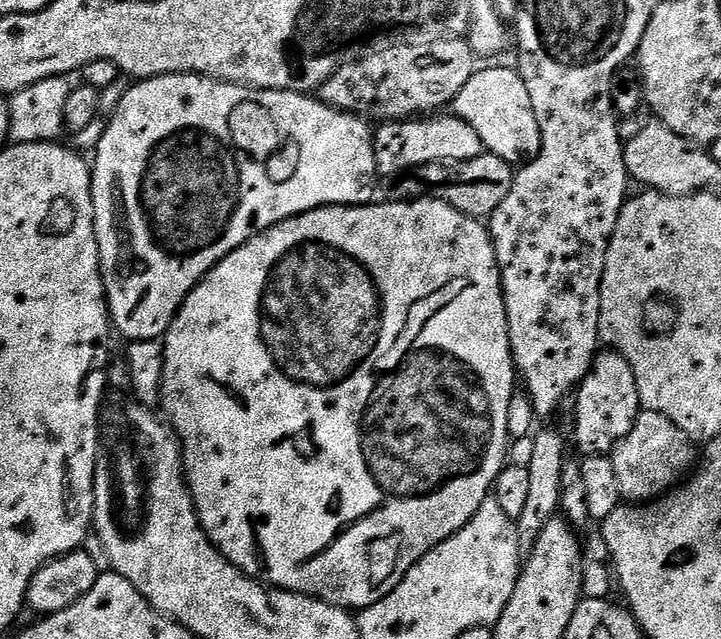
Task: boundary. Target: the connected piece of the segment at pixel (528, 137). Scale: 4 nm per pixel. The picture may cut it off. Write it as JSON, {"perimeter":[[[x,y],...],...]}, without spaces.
{"perimeter":[[[481,67],[470,78],[470,82],[462,86],[450,108],[455,115],[461,116],[467,124],[474,126],[478,138],[482,138],[485,149],[491,155],[502,158],[508,164],[523,165],[540,152],[538,118],[534,118],[526,82],[515,67]]]}

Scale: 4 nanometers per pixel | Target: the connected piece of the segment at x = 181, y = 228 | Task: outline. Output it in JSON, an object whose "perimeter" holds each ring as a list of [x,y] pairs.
{"perimeter":[[[169,74],[167,76],[149,76],[141,79],[124,97],[120,100],[120,105],[116,108],[116,113],[112,116],[112,121],[104,128],[104,133],[100,136],[100,141],[96,144],[96,164],[91,165],[92,170],[92,201],[94,202],[94,230],[96,231],[96,241],[100,251],[100,273],[104,279],[104,295],[108,297],[108,315],[111,323],[125,336],[125,341],[133,340],[160,340],[167,333],[168,327],[174,322],[174,318],[180,312],[180,307],[184,305],[184,300],[196,287],[200,285],[201,280],[208,275],[215,264],[222,262],[234,250],[238,250],[253,236],[265,232],[267,228],[273,228],[275,224],[280,224],[284,220],[289,220],[291,216],[301,216],[304,212],[312,212],[315,208],[325,206],[363,206],[373,199],[376,188],[368,184],[371,176],[377,175],[376,159],[372,149],[373,129],[369,121],[353,116],[350,112],[341,112],[338,108],[332,108],[325,104],[319,98],[313,98],[311,95],[303,92],[273,92],[263,88],[245,88],[242,84],[229,84],[223,80],[214,80],[211,76],[201,76],[199,74]]]}

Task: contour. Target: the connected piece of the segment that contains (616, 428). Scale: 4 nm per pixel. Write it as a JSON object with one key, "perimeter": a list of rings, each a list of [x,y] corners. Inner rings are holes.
{"perimeter":[[[611,350],[599,353],[592,368],[584,375],[584,381],[574,393],[576,400],[576,444],[584,456],[602,456],[611,453],[617,444],[634,430],[634,422],[642,411],[640,391],[634,378],[634,370],[622,354]]]}

